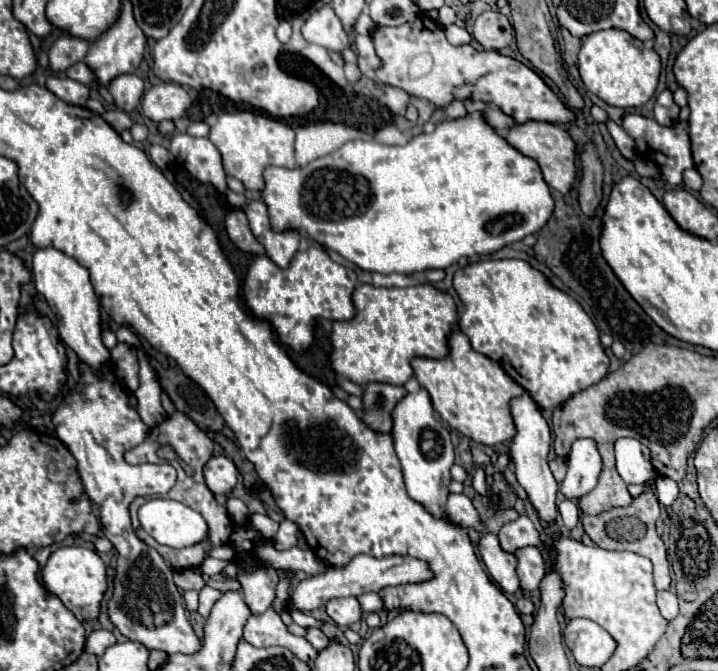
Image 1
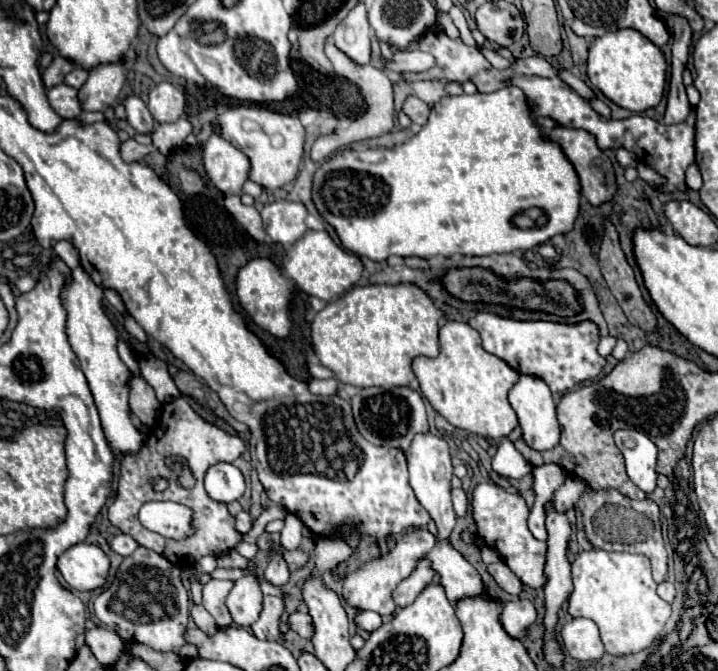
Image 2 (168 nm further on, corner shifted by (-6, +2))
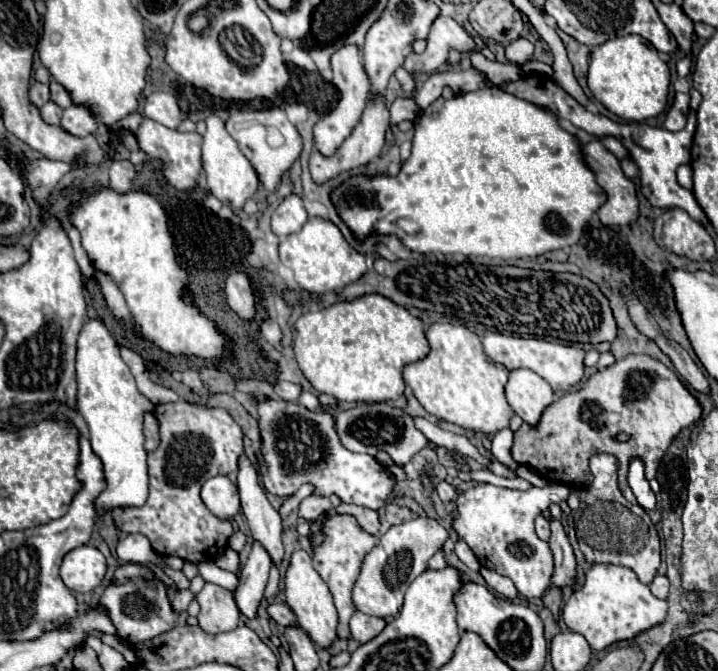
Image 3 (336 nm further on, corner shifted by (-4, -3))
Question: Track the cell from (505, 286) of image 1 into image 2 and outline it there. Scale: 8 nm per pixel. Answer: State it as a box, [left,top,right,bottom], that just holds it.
[469,310,605,394]

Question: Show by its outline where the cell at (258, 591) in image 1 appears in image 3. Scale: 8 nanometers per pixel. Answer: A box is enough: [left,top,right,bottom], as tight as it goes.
[237,453,283,563]

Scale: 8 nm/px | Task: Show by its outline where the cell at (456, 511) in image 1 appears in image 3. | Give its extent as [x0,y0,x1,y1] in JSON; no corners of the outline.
[435,481,457,503]

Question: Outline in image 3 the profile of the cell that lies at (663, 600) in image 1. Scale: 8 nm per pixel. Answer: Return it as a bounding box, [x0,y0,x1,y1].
[649,575,669,599]

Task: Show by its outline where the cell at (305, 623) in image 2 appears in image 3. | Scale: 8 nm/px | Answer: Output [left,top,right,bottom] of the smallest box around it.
[267,603,297,627]

